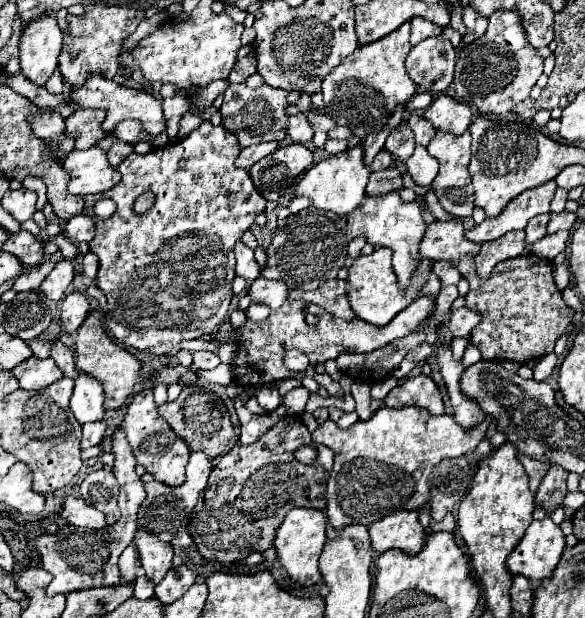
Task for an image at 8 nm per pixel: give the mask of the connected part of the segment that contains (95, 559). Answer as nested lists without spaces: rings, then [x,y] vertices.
[[[121,427],[115,429],[113,433],[113,447],[111,453],[115,457],[113,461],[113,473],[119,483],[118,506],[121,511],[121,519],[109,529],[109,531],[91,531],[91,529],[79,529],[79,527],[63,527],[55,535],[43,535],[37,541],[37,549],[41,553],[43,569],[53,575],[51,585],[47,587],[47,595],[57,595],[57,593],[71,593],[71,591],[81,591],[81,589],[93,589],[93,587],[111,587],[121,583],[121,575],[117,569],[117,559],[123,553],[123,549],[133,541],[135,529],[137,529],[137,511],[141,507],[145,487],[143,481],[137,479],[135,475],[135,455],[131,453],[129,441]]]

